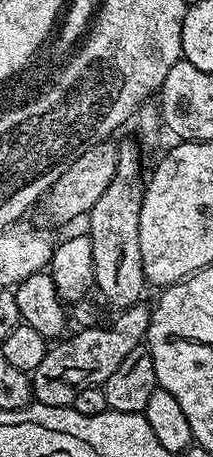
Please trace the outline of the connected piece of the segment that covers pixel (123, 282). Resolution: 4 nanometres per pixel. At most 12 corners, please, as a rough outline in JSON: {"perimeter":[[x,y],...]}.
{"perimeter":[[118,144],[87,214],[93,284],[130,309],[147,289],[139,251],[142,146]]}

